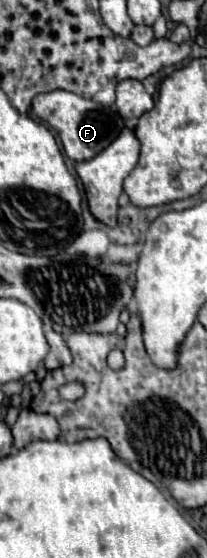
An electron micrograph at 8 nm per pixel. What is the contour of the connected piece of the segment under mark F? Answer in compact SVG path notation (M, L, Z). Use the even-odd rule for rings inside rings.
M50 91L36 95L36 99L32 101L32 111L58 133L62 147L72 161L92 159L102 149L106 149L122 133L124 127L124 121L116 109L104 107L100 103L94 103L86 97L68 91Z

